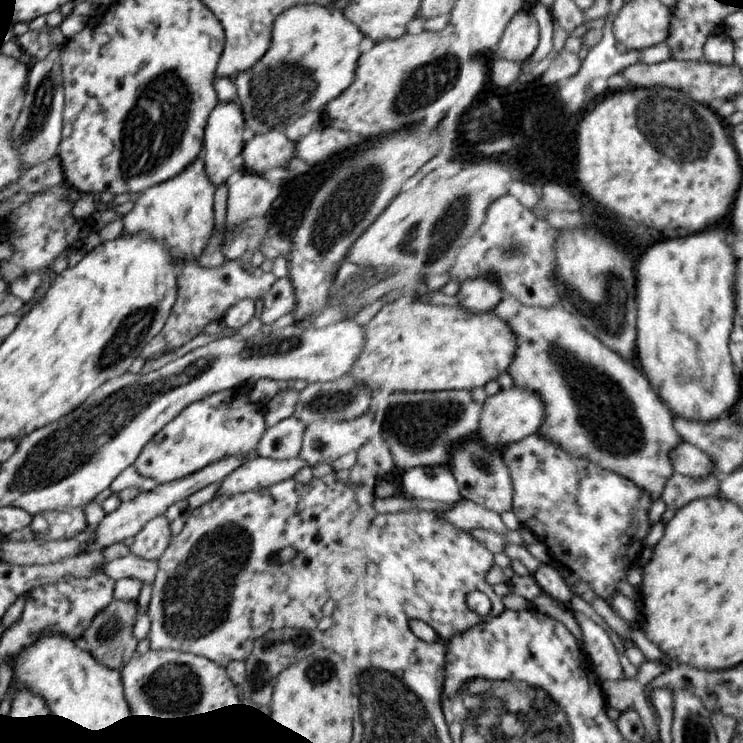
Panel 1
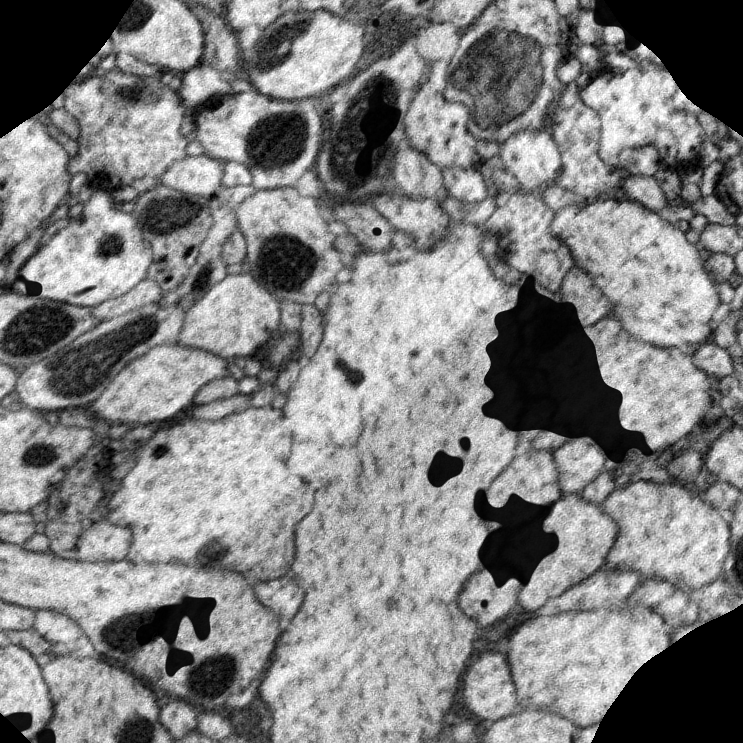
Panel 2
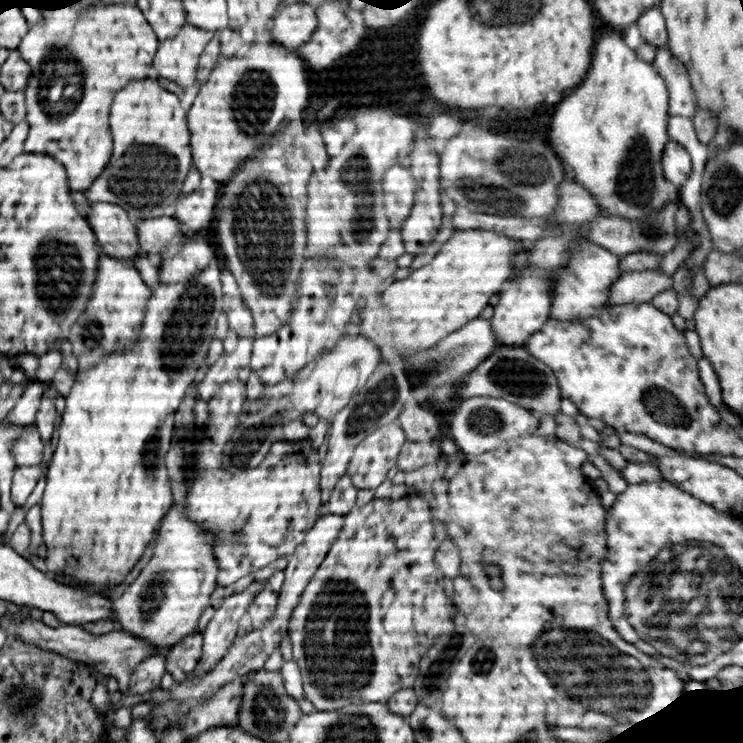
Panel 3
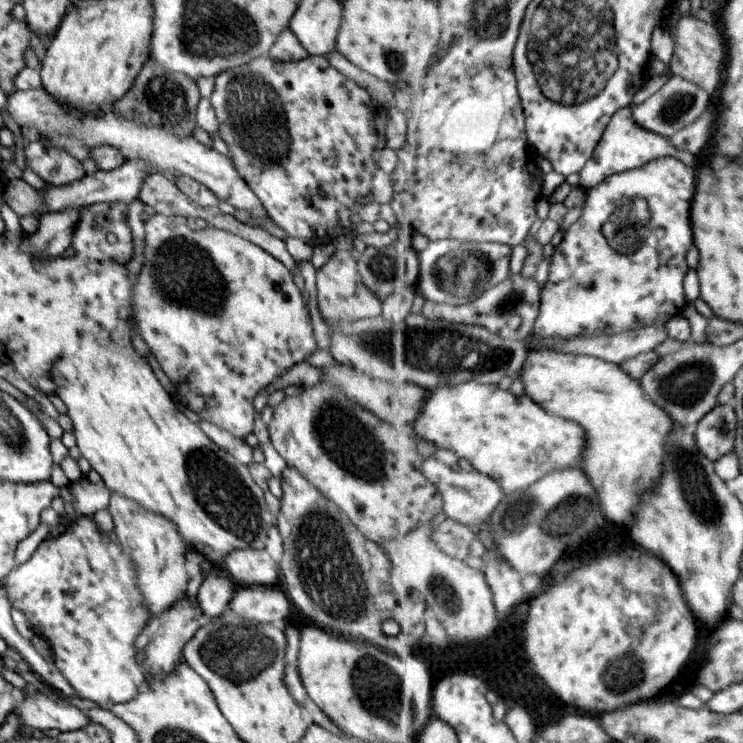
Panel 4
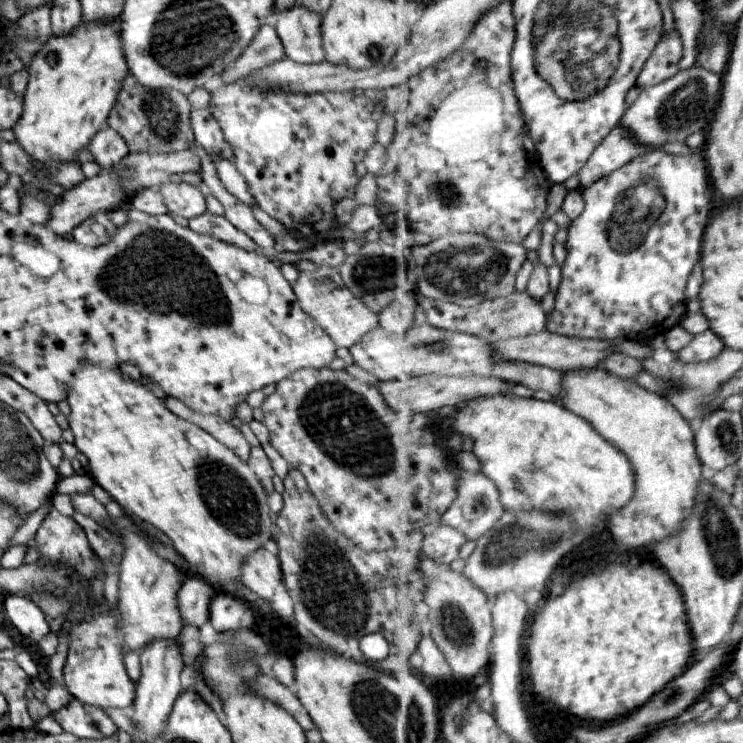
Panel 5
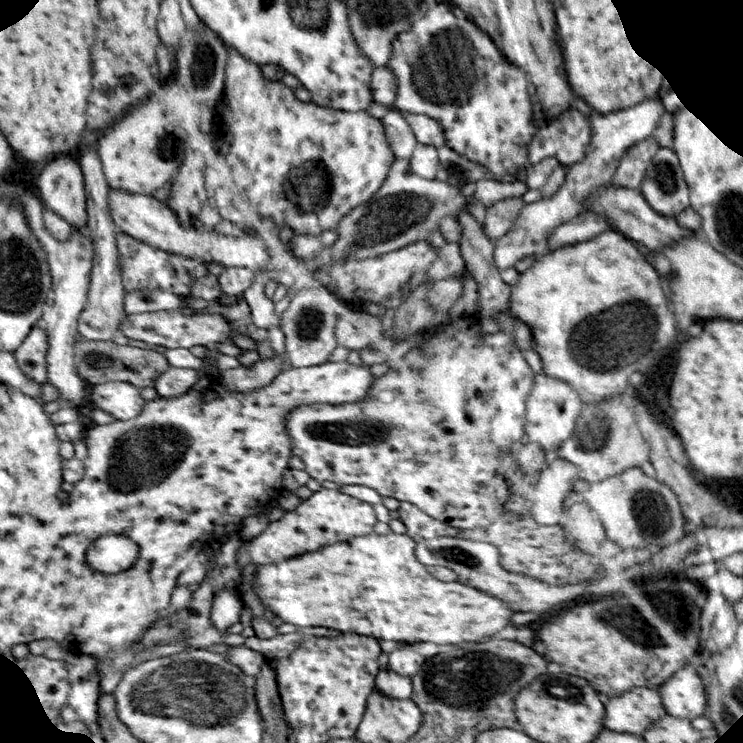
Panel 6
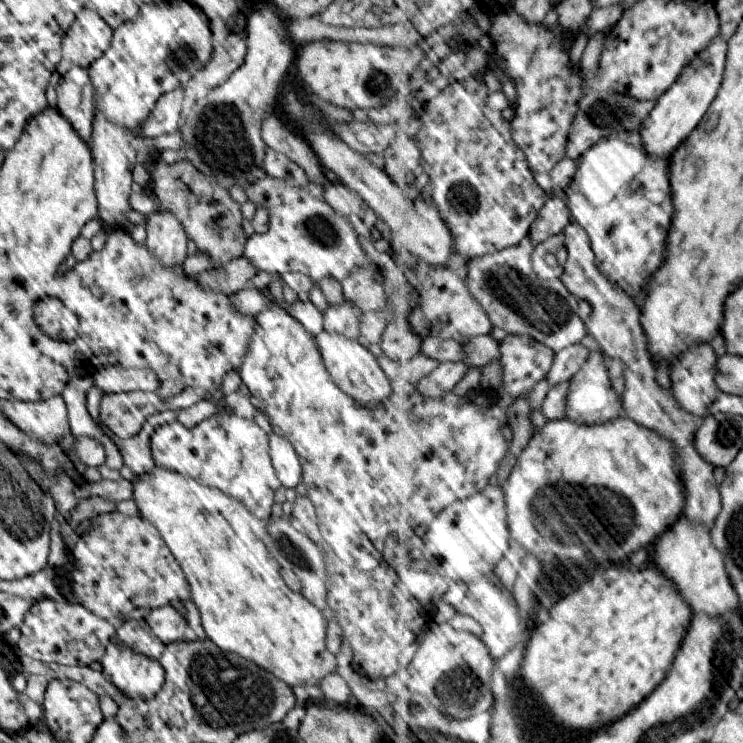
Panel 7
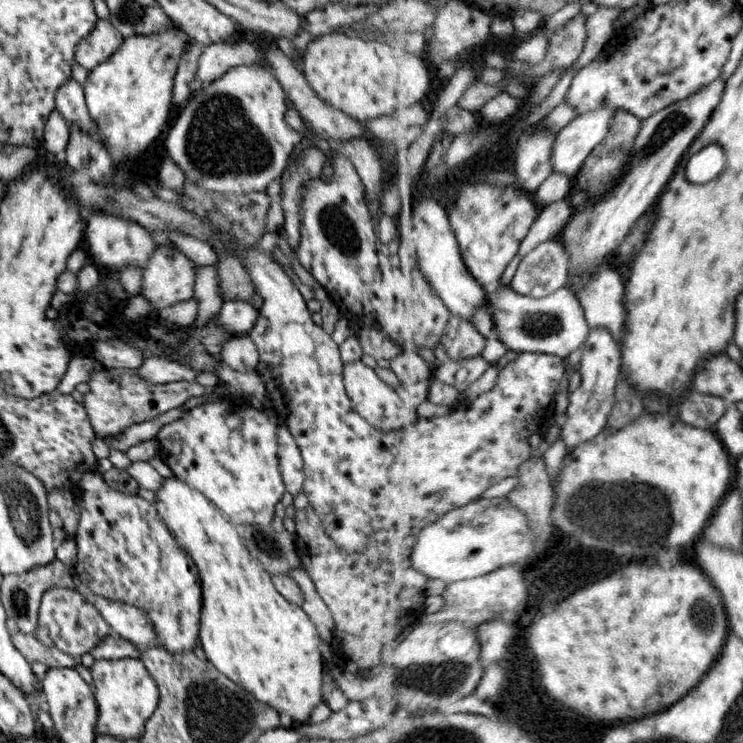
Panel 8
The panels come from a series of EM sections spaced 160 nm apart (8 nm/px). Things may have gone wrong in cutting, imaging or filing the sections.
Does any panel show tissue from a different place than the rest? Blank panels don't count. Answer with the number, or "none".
2

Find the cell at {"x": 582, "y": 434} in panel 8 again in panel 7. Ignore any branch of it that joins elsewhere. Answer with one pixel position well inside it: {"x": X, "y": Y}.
{"x": 592, "y": 399}

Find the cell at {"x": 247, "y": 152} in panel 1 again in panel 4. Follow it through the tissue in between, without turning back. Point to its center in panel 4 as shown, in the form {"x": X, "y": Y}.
{"x": 215, "y": 593}

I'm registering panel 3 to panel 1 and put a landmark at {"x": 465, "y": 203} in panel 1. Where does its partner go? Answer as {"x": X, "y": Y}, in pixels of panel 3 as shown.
{"x": 362, "y": 191}

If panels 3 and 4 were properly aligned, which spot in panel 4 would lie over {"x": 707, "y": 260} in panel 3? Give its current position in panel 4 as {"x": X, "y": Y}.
{"x": 731, "y": 340}

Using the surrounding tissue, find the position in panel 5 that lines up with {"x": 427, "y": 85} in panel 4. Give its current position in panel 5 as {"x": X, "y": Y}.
{"x": 411, "y": 77}

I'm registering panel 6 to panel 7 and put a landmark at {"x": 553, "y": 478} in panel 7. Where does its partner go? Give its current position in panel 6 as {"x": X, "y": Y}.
{"x": 575, "y": 323}

